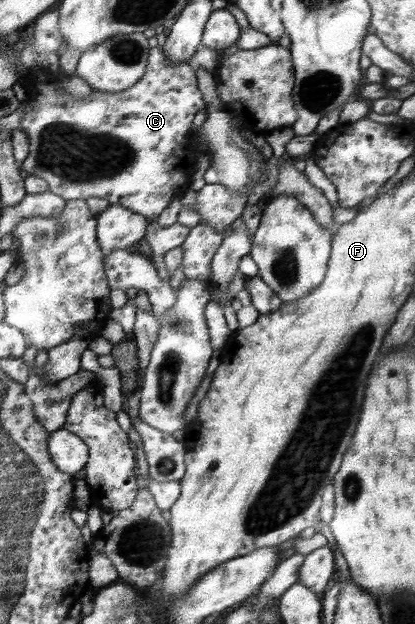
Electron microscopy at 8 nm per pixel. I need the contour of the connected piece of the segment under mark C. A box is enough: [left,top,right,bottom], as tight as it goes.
[18,45,207,221]

